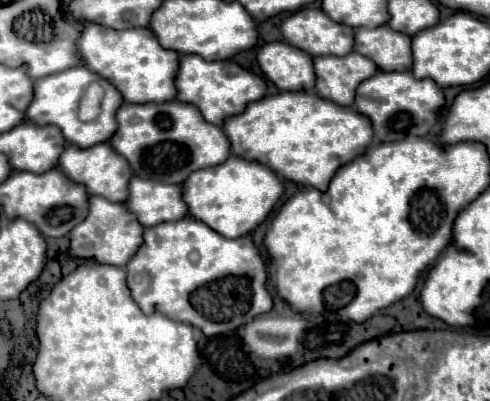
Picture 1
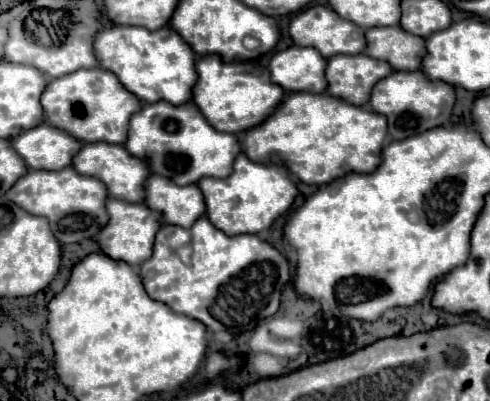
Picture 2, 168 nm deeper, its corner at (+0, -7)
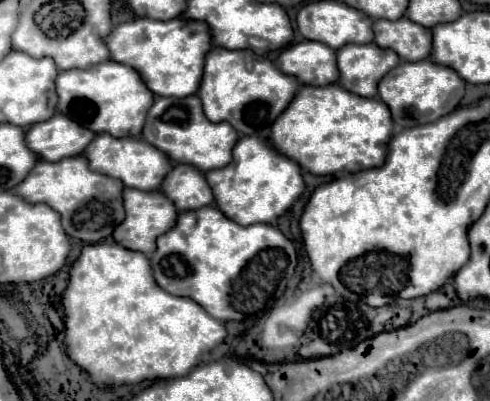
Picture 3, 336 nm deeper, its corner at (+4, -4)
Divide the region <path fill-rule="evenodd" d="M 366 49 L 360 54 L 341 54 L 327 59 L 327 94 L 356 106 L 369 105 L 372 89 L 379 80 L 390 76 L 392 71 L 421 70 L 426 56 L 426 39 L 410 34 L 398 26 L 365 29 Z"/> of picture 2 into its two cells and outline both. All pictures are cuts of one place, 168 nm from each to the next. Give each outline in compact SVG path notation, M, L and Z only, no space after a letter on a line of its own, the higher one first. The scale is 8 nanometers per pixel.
M398 26L375 27L365 29L366 49L364 54L376 60L385 60L392 66L393 71L421 70L424 56L426 56L426 39L410 34Z
M364 53L341 54L327 59L326 78L328 81L327 94L356 106L369 105L372 89L379 80L392 74L392 66L385 60L376 60Z

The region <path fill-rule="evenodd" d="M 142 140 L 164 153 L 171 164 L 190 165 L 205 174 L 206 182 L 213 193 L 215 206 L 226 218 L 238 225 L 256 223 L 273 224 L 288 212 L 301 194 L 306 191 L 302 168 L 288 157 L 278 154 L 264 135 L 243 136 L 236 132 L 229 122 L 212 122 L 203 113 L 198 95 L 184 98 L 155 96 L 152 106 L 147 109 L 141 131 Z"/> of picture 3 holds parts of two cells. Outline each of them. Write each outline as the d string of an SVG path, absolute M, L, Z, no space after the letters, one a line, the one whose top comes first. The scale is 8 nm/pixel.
M195 94L184 98L155 96L152 106L147 109L141 138L164 153L171 164L190 165L206 174L212 169L225 168L230 164L240 134L227 121L210 121Z
M264 135L243 136L234 146L233 158L225 168L205 174L213 193L215 206L226 218L238 225L273 224L288 212L306 191L302 168L288 157L278 154Z

